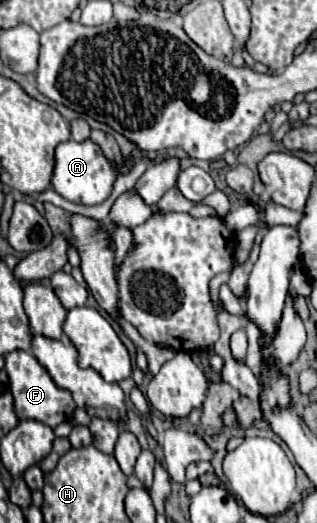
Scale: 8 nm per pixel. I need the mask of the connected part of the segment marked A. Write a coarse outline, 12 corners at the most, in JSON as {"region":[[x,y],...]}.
{"region":[[91,139],[55,149],[51,183],[73,203],[99,205],[117,173],[135,161],[109,161]]}

